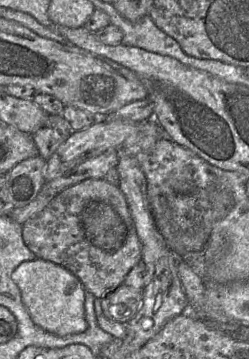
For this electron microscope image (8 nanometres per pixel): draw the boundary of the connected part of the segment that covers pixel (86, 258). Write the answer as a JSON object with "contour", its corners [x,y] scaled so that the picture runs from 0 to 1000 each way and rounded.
{"contour":[[[422,496],[345,499],[253,529],[157,599],[92,624],[88,663],[149,721],[265,747],[394,833],[494,794],[506,766],[570,721],[502,546]]]}

